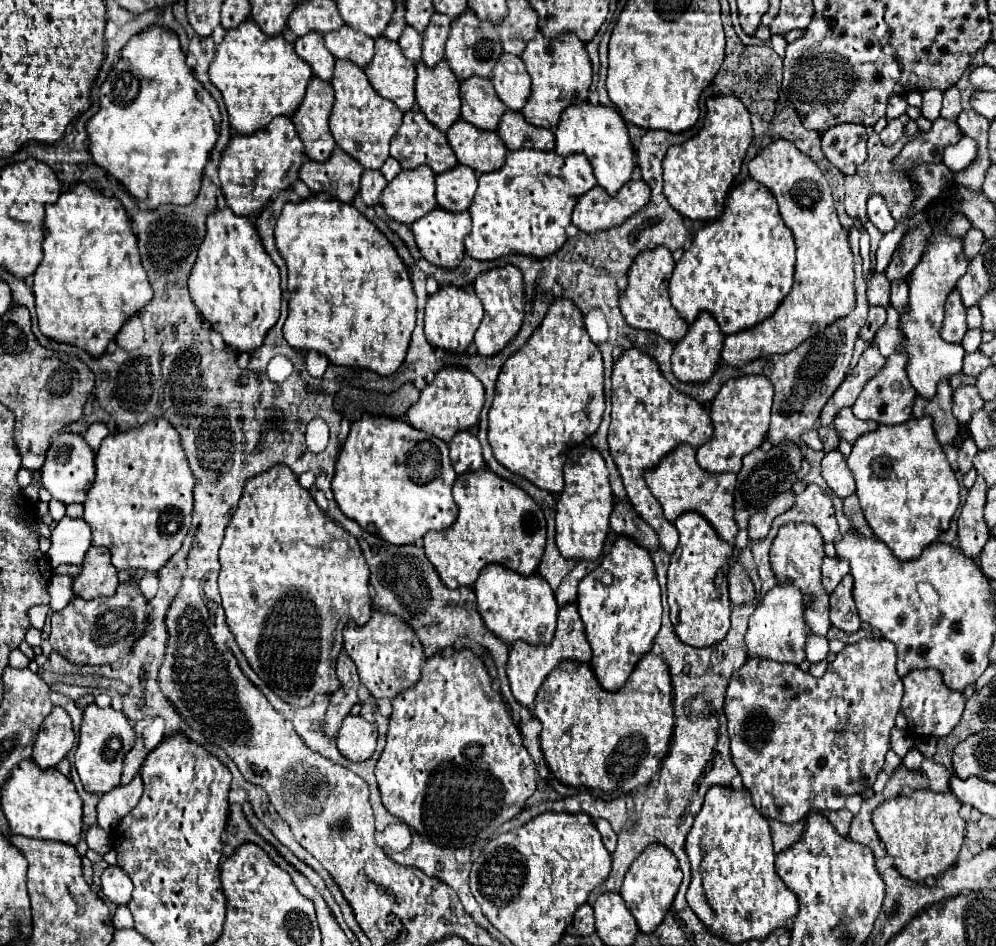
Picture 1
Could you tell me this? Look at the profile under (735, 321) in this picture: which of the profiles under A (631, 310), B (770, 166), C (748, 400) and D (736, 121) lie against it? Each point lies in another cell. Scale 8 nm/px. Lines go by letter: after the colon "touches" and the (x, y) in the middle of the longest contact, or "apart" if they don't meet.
A: touches (670, 300)
B: touches (795, 254)
C: apart
D: touches (724, 207)

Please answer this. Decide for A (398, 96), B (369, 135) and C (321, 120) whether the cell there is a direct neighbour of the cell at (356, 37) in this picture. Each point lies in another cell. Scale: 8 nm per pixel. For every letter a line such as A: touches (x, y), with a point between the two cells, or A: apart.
A: touches (373, 55)
B: touches (351, 61)
C: apart

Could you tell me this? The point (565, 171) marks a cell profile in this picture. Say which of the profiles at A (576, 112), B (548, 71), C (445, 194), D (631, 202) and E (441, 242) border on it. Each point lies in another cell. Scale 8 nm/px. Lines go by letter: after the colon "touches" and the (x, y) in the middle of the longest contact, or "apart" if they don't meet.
A: touches (586, 159)
B: apart
C: touches (474, 194)
D: touches (579, 199)
E: touches (469, 233)

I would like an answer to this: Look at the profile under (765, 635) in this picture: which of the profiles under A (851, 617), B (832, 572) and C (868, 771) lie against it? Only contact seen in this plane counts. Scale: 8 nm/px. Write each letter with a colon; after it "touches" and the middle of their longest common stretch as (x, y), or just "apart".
A: apart
B: apart
C: touches (773, 660)

